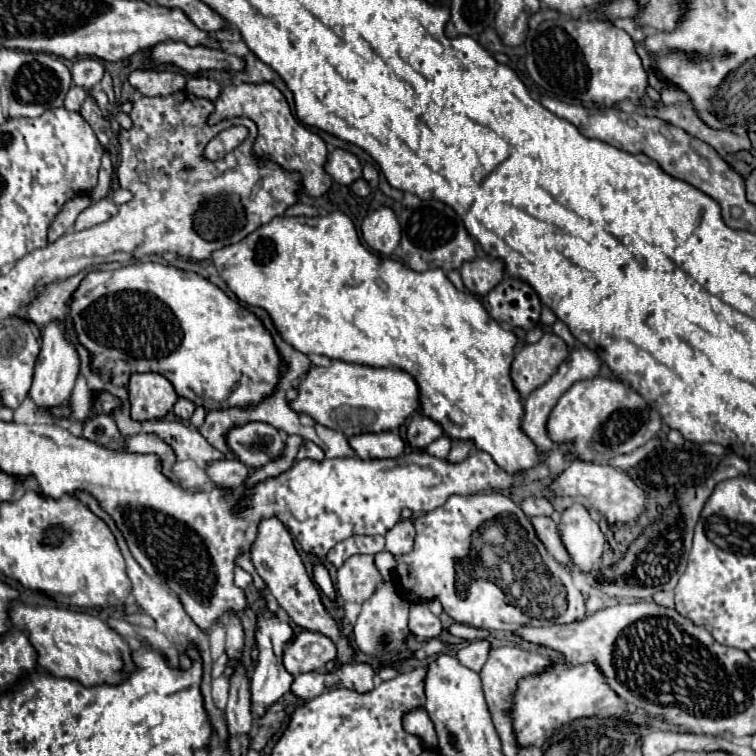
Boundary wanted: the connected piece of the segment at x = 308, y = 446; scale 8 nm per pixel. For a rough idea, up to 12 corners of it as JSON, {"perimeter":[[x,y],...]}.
{"perimeter":[[303,440],[301,458],[323,460],[325,454],[311,440]]}

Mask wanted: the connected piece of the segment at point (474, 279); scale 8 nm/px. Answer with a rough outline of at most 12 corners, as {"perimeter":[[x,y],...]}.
{"perimeter":[[477,258],[461,266],[465,288],[485,296],[503,278],[503,262]]}

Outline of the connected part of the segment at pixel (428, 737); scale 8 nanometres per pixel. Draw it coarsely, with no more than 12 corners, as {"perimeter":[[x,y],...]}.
{"perimeter":[[425,708],[403,716],[403,728],[437,750],[437,734]]}

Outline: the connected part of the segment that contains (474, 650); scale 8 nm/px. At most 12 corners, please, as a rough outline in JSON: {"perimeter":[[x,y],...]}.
{"perimeter":[[487,640],[469,642],[457,650],[463,666],[481,672],[489,658]]}

